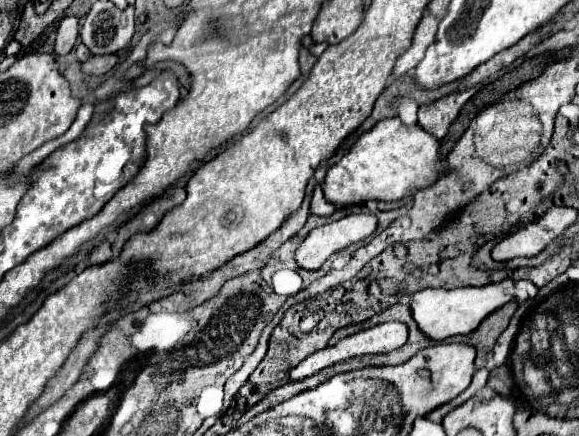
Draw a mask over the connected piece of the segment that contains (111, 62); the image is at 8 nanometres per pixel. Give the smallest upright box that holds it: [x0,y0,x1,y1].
[82,54,118,76]

